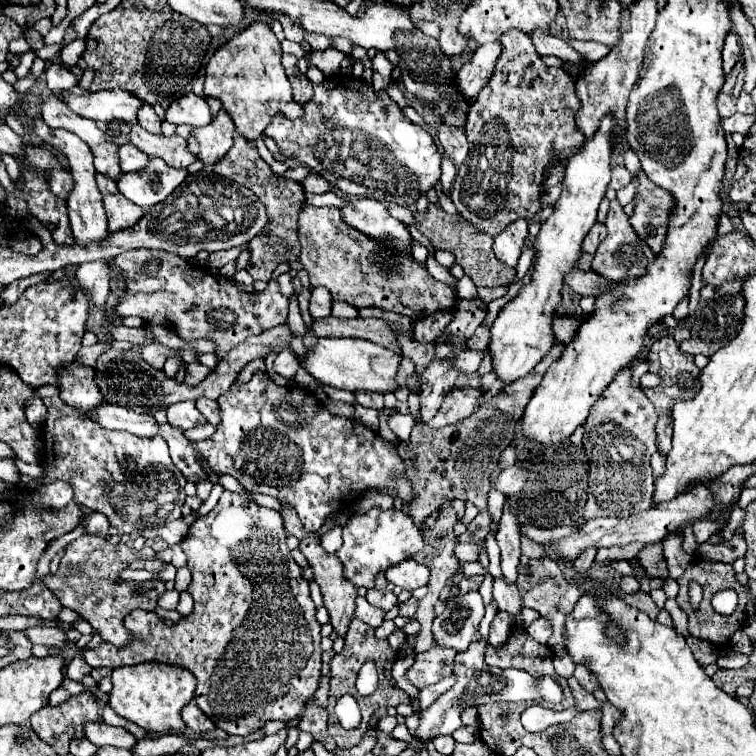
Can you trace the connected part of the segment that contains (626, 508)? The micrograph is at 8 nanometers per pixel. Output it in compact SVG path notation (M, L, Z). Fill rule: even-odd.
M622 367L616 377L612 379L612 385L608 385L598 397L598 401L592 407L592 415L588 415L584 423L584 449L590 465L588 475L588 501L584 507L584 521L594 517L628 517L634 513L642 513L652 507L652 493L654 493L654 477L650 469L650 457L654 455L656 447L656 411L648 397L644 395L642 387L632 385L632 371L630 367Z

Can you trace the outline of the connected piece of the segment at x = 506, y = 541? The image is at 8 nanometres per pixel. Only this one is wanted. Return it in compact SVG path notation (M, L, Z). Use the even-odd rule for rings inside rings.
M504 507L504 515L500 519L500 527L496 533L498 547L502 551L502 575L508 585L516 585L516 567L520 559L520 525L514 513Z

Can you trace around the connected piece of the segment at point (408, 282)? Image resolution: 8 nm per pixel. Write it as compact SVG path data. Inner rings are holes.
M304 205L298 219L298 237L302 245L298 261L308 271L312 287L326 287L336 301L346 301L356 309L378 307L410 319L420 315L428 317L436 311L454 307L454 289L450 285L434 279L426 265L418 263L412 255L404 251L388 251L378 243L378 239L344 223L338 207ZM392 275L398 279L388 285Z

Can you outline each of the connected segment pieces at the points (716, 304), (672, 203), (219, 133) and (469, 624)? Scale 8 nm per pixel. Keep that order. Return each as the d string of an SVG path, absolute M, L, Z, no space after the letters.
M742 291L738 295L716 293L708 301L702 299L696 309L696 323L692 325L692 337L688 341L680 343L680 349L690 355L712 357L720 347L726 347L740 333L742 323L744 323L744 307L746 307L746 301L744 301Z
M642 171L638 173L640 185L638 185L638 197L636 207L632 213L632 227L636 227L636 233L640 239L656 251L656 255L664 249L664 239L668 231L668 219L676 207L676 199L662 187L654 185Z
M220 109L220 113L212 119L210 125L196 127L192 131L188 139L188 149L196 153L198 159L206 165L214 165L232 147L234 135L236 127L232 123L232 117L224 109Z
M478 591L464 595L452 595L446 603L446 611L434 619L432 631L438 645L464 651L472 641L480 637L478 625L484 617L484 601Z

